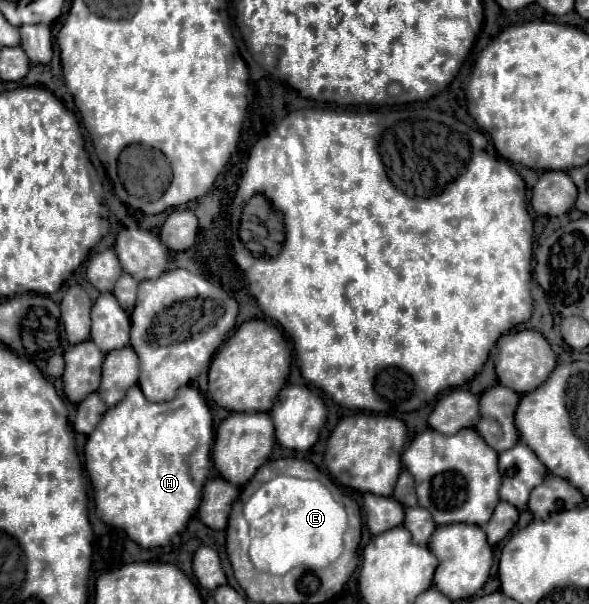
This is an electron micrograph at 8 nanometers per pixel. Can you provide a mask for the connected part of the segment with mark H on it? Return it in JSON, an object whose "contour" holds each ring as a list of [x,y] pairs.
{"contour":[[[138,385],[130,387],[126,397],[106,411],[84,447],[86,471],[96,493],[96,515],[106,525],[124,529],[132,541],[146,549],[168,545],[176,533],[186,529],[200,503],[200,491],[210,473],[210,445],[212,415],[198,389],[186,385],[172,401],[152,403],[144,397]]]}

